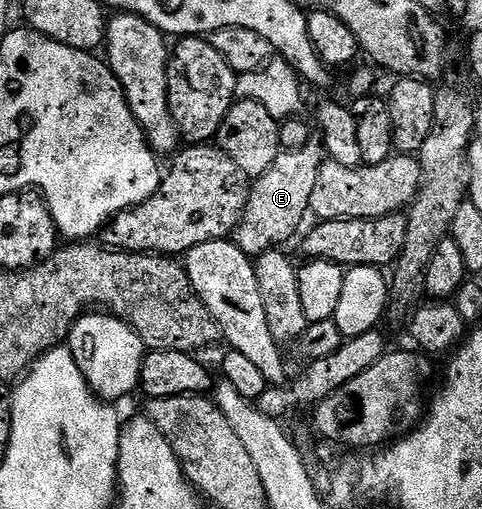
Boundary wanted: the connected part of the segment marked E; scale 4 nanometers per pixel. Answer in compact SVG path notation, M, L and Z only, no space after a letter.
M314 139L307 143L307 147L301 147L294 153L283 151L275 163L271 163L269 170L252 182L245 214L235 230L235 243L249 258L255 259L260 253L284 246L284 241L298 236L297 228L309 213L311 195L315 191L315 179L319 179L322 160L322 142Z

